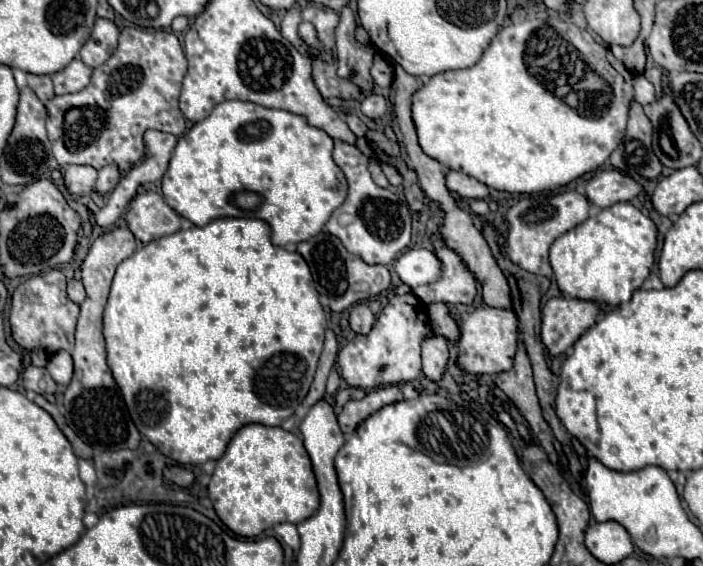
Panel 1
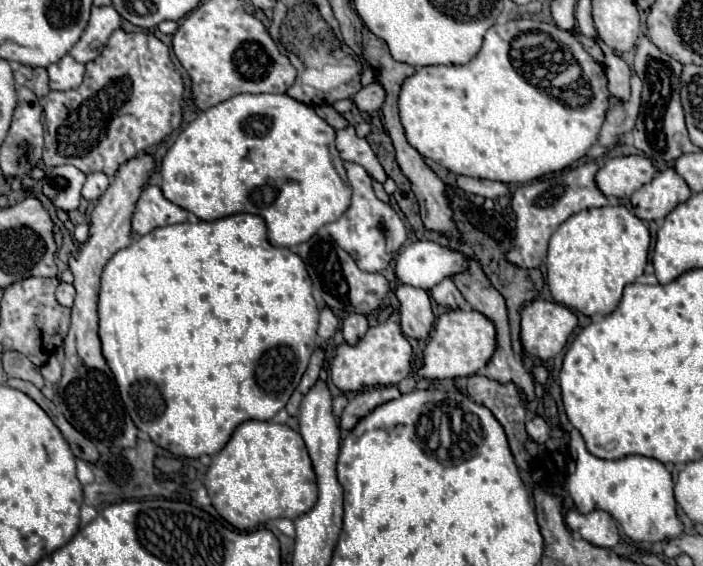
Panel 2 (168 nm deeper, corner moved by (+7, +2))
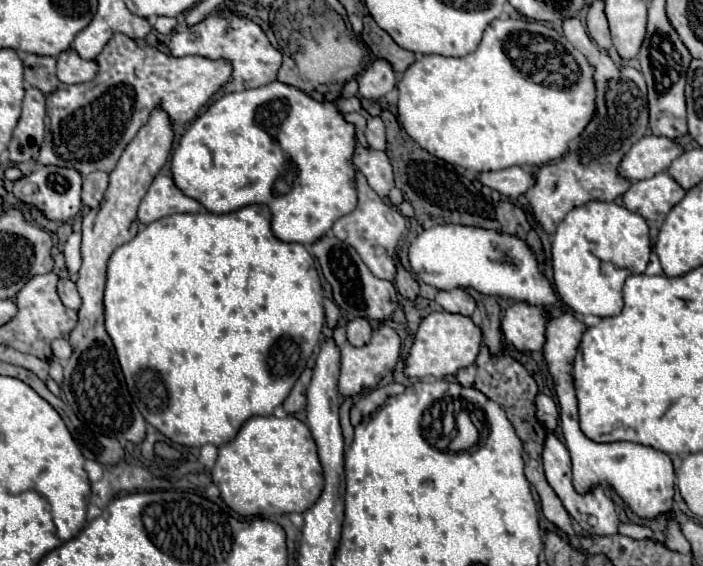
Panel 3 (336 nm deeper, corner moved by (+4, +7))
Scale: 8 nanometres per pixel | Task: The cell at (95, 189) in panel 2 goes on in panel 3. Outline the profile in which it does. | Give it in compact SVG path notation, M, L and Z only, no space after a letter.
M92 172L84 176L82 184L82 202L88 208L96 208L104 196L104 190L108 188L108 174L106 172Z

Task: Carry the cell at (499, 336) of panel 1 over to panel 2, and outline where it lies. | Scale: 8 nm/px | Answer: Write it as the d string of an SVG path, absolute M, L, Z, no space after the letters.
M455 309L443 313L433 327L429 343L425 347L425 363L419 371L425 379L449 379L449 377L471 377L483 369L497 347L497 331L493 321L473 309Z

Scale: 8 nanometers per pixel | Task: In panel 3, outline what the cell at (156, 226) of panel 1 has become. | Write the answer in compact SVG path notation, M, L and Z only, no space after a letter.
M158 174L154 182L150 184L146 196L140 202L138 220L142 224L150 224L154 220L160 220L168 214L178 212L200 212L202 204L190 196L186 196L170 176Z

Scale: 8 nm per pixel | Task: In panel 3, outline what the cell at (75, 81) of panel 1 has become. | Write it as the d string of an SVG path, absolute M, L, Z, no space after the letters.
M68 48L58 56L58 80L64 84L90 82L98 74L96 62L82 60L76 50Z

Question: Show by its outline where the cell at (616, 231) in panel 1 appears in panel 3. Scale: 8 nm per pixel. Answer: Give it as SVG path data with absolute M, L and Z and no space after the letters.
M586 202L576 206L558 224L552 240L554 286L574 312L600 318L622 310L622 286L630 274L642 274L650 256L646 220L616 202Z

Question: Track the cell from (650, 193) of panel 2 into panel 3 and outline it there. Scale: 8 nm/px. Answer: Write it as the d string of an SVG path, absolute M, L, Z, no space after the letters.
M660 172L652 178L632 182L632 186L624 192L624 206L642 218L662 224L666 214L670 212L680 198L684 198L686 190L666 172Z

